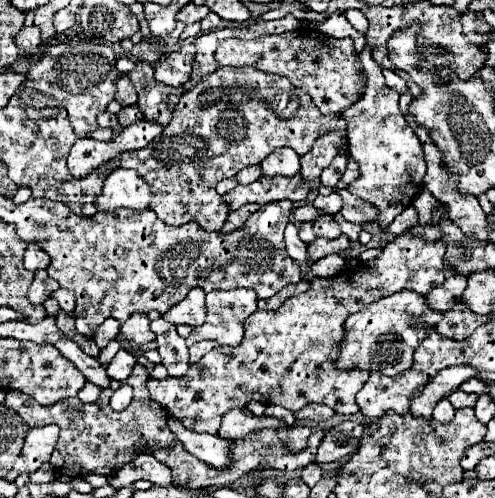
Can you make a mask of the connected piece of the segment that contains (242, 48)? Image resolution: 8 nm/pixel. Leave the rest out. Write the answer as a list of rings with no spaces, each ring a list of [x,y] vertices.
[[[286,32],[282,36],[260,36],[256,40],[224,40],[218,44],[220,66],[252,66],[262,72],[286,76],[296,88],[306,90],[322,114],[342,114],[362,98],[364,68],[358,64],[350,38],[322,38],[318,32]]]

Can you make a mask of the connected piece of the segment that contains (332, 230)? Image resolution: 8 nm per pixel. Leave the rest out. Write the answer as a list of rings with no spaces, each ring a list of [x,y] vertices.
[[[326,214],[314,222],[314,232],[316,232],[316,236],[324,236],[324,238],[338,238],[342,234],[340,226],[336,224],[336,220],[330,214]]]

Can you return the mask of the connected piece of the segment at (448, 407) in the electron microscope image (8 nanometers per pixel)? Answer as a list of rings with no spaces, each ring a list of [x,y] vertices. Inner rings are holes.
[[[444,398],[442,402],[438,402],[438,404],[436,404],[436,408],[434,408],[434,414],[432,414],[432,416],[434,416],[436,420],[440,420],[440,422],[448,422],[448,420],[452,420],[452,418],[454,418],[454,412],[456,412],[456,410],[454,410],[454,406],[450,404],[450,400],[448,400],[448,398]]]

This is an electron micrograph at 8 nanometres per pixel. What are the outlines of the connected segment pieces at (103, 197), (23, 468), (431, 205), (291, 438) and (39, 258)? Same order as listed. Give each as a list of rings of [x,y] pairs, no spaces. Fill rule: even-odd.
[[[114,168],[104,180],[102,194],[94,200],[94,206],[98,212],[114,212],[118,208],[144,210],[150,198],[150,188],[136,170]]]
[[[42,426],[30,428],[26,434],[26,442],[22,454],[18,456],[14,468],[8,472],[6,480],[14,482],[22,472],[36,472],[44,462],[50,460],[50,454],[58,440],[58,426]]]
[[[426,188],[416,196],[416,200],[412,202],[412,206],[418,210],[420,216],[420,224],[432,224],[432,210],[440,208],[442,204],[430,194],[426,192]]]
[[[292,426],[292,428],[286,428],[286,432],[278,432],[278,438],[286,444],[290,452],[300,452],[306,448],[310,434],[312,430],[308,426]]]
[[[30,244],[24,256],[24,268],[30,272],[38,272],[38,270],[46,270],[50,266],[50,256],[40,250],[36,244]]]

